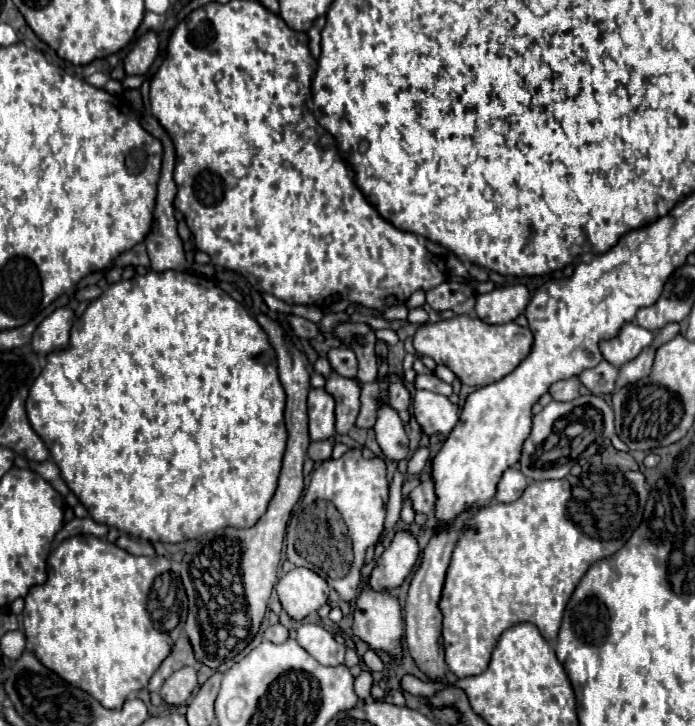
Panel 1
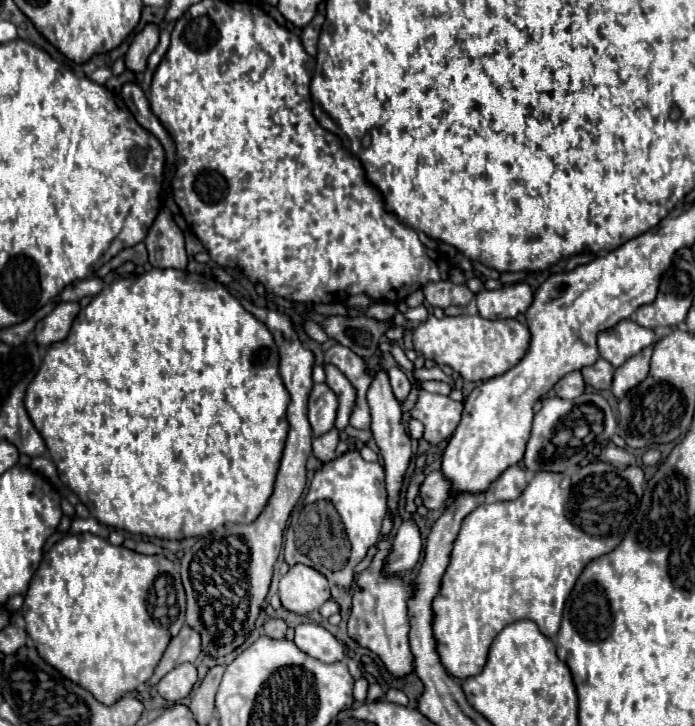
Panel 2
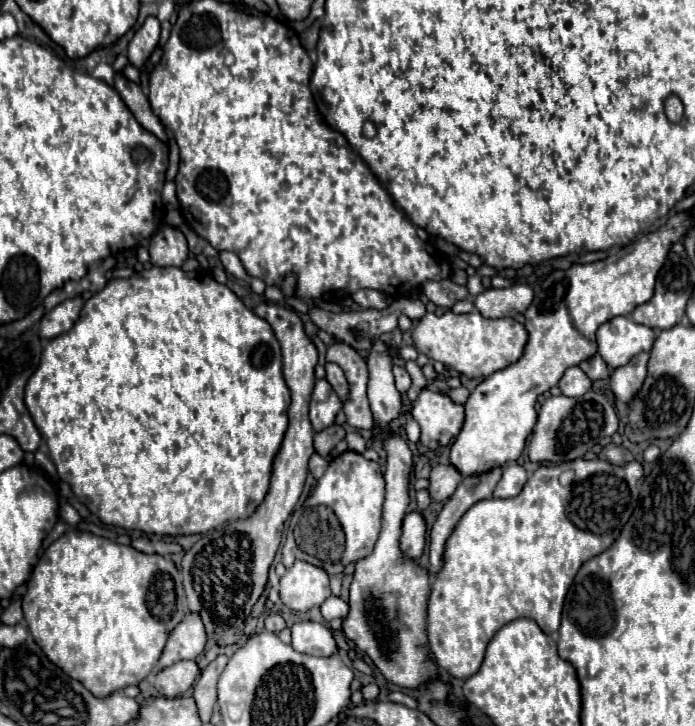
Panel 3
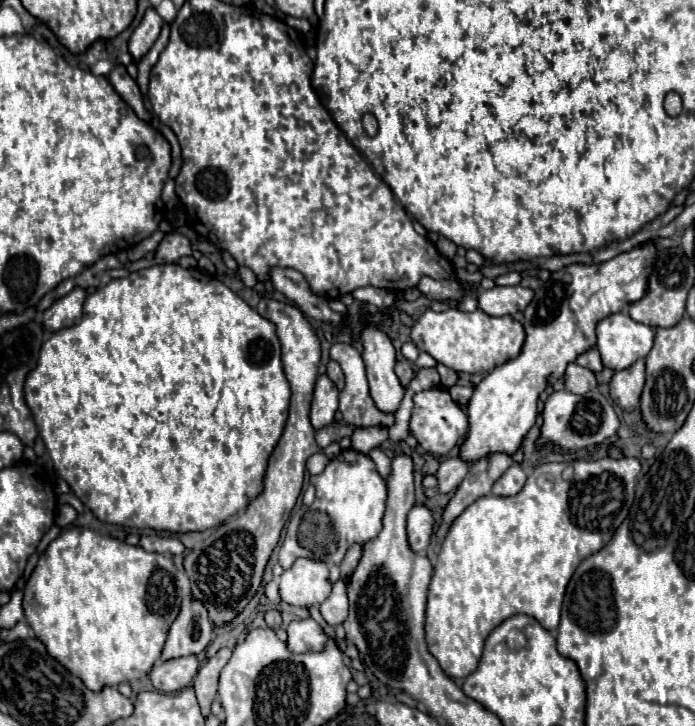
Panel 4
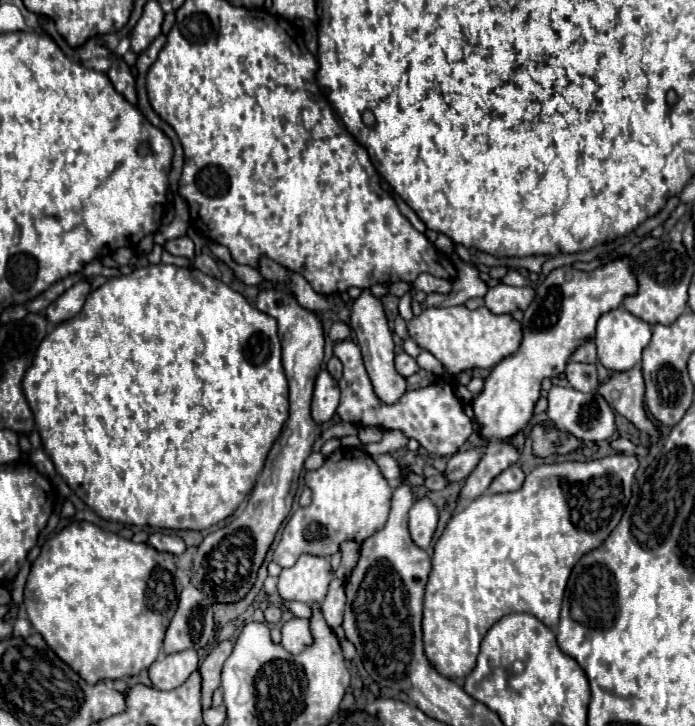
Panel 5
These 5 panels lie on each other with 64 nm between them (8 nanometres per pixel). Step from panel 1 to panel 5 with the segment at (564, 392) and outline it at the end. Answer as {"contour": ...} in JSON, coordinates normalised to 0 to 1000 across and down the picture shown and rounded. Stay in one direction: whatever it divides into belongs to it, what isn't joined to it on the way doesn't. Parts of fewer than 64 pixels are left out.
{"contour":[[[817,499],[814,504],[814,521],[823,534],[835,540],[855,540],[860,532],[860,512],[858,501],[835,501],[835,499]]]}

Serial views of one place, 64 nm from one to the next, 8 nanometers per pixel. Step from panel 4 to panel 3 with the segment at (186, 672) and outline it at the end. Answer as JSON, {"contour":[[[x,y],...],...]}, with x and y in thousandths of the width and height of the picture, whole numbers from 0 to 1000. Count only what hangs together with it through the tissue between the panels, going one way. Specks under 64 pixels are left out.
{"contour":[[[259,909],[259,912],[224,926],[222,948],[227,950],[230,959],[239,959],[239,961],[262,959],[282,939],[285,928],[288,928],[288,923],[279,909]]]}

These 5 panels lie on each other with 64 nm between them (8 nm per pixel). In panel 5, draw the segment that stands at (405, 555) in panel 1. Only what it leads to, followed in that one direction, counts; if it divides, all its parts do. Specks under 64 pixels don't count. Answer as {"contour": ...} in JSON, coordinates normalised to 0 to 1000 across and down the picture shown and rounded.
{"contour":[[[610,683],[610,686],[601,686],[596,691],[596,697],[590,700],[590,736],[593,736],[593,744],[599,747],[599,752],[604,755],[613,755],[627,733],[627,722],[630,722],[630,700],[627,694]]]}

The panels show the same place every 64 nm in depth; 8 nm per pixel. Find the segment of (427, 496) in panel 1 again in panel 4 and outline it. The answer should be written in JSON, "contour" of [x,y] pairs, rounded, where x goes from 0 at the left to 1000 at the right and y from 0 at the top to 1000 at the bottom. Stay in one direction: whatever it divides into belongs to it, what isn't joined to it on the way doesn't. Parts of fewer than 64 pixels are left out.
{"contour":[[[653,628],[653,631],[645,631],[633,639],[633,647],[627,650],[627,658],[630,658],[630,678],[642,680],[642,678],[650,678],[662,669],[662,664],[668,661],[668,656],[673,653],[673,645],[676,639],[671,634],[665,634],[662,628]]]}

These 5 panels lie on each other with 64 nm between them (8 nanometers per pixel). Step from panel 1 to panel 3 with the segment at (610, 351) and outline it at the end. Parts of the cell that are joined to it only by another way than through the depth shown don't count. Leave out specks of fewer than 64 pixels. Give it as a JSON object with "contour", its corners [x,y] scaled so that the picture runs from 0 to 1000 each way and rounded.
{"contour":[[[886,435],[869,444],[860,457],[860,488],[869,493],[878,510],[904,501],[915,488],[935,485],[944,463],[941,455],[915,446],[904,435]]]}

